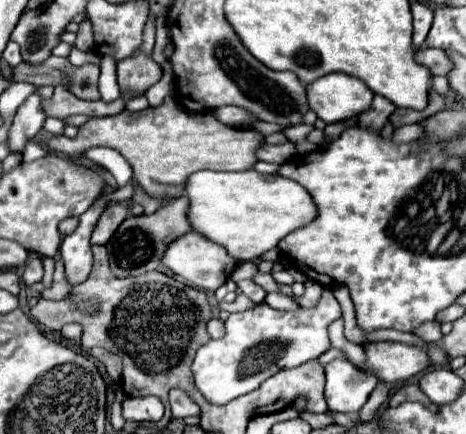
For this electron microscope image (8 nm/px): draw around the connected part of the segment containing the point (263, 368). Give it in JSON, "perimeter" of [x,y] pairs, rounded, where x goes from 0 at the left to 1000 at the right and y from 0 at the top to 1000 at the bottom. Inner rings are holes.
{"perimeter":[[[700,661],[687,698],[674,712],[648,707],[639,717],[614,721],[558,698],[545,712],[494,721],[481,744],[481,776],[446,786],[421,813],[421,827],[412,836],[421,892],[459,933],[485,933],[489,924],[545,901],[571,869],[584,869],[605,850],[639,846],[700,813],[708,804],[704,749],[730,730],[734,707],[725,703],[712,671]]]}

